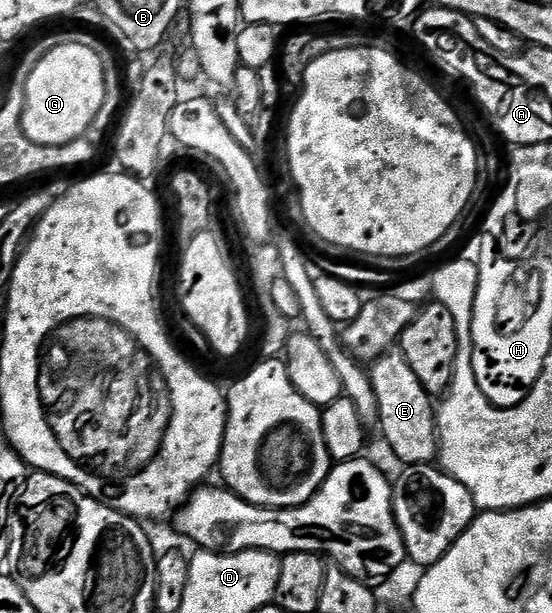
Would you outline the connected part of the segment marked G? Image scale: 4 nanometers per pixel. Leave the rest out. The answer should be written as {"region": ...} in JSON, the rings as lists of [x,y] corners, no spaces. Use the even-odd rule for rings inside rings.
{"region":[[[70,43],[62,47],[54,47],[50,55],[42,59],[34,67],[34,71],[24,81],[24,114],[22,115],[22,127],[24,134],[34,143],[39,145],[65,145],[71,141],[85,136],[88,128],[103,114],[102,99],[106,95],[106,83],[102,75],[102,62],[98,55],[90,51],[90,47]]]}

